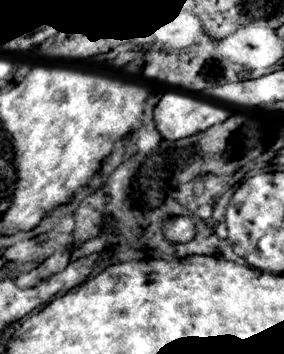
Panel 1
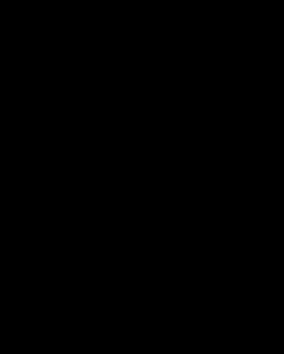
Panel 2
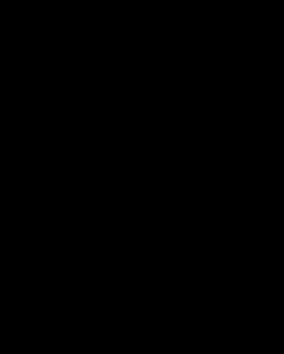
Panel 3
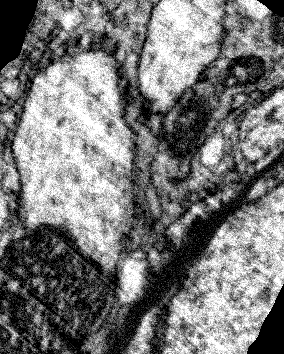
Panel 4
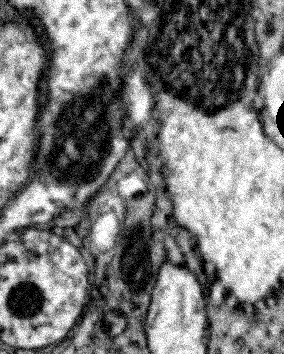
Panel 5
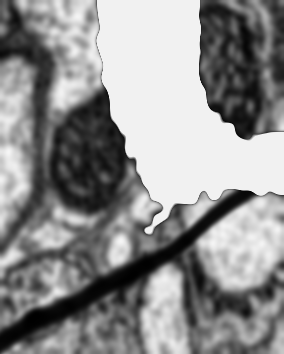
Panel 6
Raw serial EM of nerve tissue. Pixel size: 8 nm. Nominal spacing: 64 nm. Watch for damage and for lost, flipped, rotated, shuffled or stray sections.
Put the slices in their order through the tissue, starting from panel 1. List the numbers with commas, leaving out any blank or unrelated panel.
1, 4, 5, 6

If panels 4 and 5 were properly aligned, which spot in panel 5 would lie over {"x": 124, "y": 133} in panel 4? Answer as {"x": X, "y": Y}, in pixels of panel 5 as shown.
{"x": 185, "y": 213}

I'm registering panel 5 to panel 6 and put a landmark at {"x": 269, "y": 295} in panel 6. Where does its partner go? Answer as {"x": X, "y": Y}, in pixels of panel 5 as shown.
{"x": 279, "y": 314}

